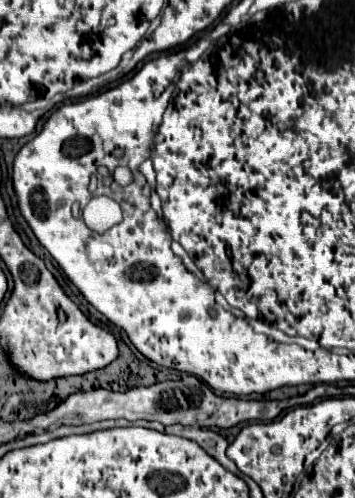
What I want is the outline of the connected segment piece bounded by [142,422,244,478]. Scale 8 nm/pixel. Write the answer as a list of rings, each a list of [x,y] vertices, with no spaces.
[[[144,422],[142,426],[144,426],[144,428],[150,428],[150,430],[156,430],[156,432],[174,434],[174,436],[182,436],[182,438],[188,438],[188,440],[198,442],[198,444],[200,444],[212,458],[216,458],[226,470],[230,470],[232,474],[244,478],[244,474],[236,468],[236,464],[224,454],[226,448],[228,448],[226,438],[222,438],[222,436],[216,434],[214,430],[208,430],[208,428],[194,428],[194,426],[182,426],[182,424],[164,426],[164,424],[160,424],[160,422]]]

